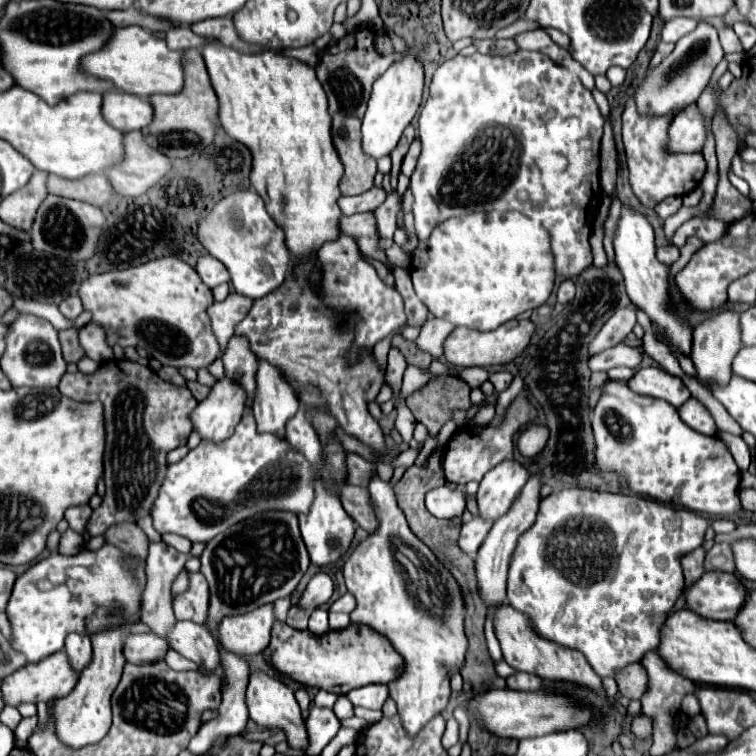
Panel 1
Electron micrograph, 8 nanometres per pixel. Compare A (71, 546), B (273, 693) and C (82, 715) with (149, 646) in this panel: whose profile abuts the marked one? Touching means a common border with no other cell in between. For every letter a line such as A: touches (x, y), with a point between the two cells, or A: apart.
A: apart
B: apart
C: touches (123, 648)

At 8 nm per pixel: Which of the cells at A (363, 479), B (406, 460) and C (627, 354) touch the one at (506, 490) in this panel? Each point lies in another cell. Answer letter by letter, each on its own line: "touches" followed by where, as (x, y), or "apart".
A: apart
B: apart
C: apart

